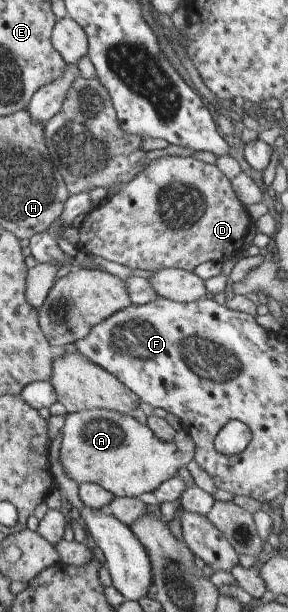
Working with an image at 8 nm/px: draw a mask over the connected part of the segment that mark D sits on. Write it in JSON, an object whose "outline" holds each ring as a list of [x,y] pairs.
{"outline":[[[162,156],[148,162],[119,192],[92,208],[78,227],[78,251],[99,256],[128,267],[156,271],[178,268],[193,272],[203,262],[224,262],[243,246],[250,222],[245,207],[238,201],[226,176],[212,164],[194,157]]]}

